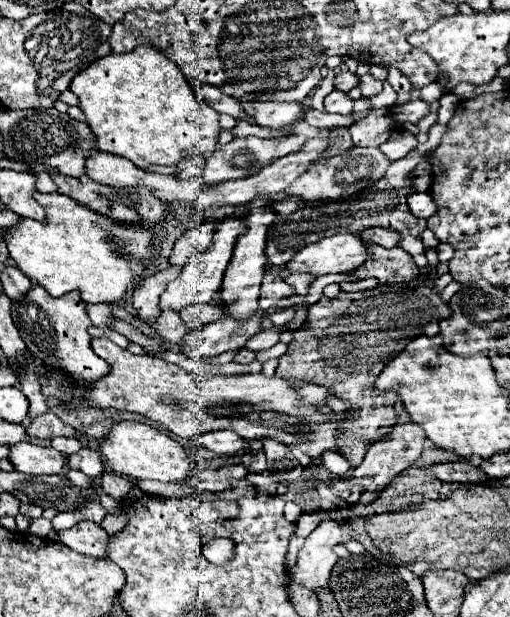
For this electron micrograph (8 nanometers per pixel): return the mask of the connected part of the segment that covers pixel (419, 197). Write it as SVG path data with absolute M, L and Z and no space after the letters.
M412 192L412 194L408 194L408 206L410 206L410 212L416 218L424 218L424 220L430 218L436 212L436 204L430 198L430 194L426 194L426 192Z

